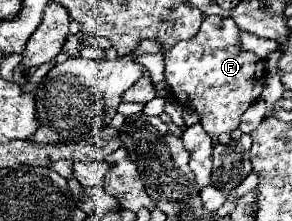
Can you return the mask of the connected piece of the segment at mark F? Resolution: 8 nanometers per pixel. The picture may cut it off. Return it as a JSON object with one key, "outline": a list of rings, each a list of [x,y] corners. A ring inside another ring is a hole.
{"outline":[[[208,16],[198,34],[174,44],[164,54],[164,78],[170,96],[184,108],[200,114],[200,124],[212,138],[232,134],[240,126],[240,116],[260,98],[264,88],[264,62],[240,46],[240,30],[232,18]]]}

